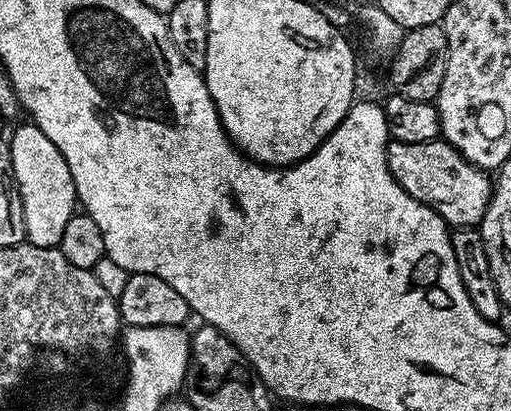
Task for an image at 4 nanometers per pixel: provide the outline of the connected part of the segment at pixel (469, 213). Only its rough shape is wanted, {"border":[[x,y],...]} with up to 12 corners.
{"border":[[444,140],[390,141],[387,168],[450,227],[480,227],[490,175]]}

